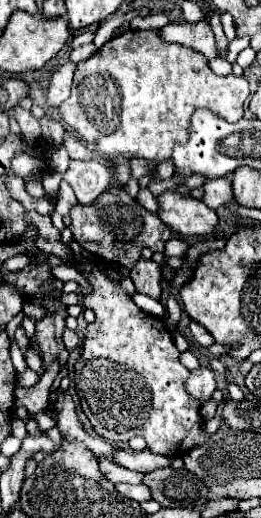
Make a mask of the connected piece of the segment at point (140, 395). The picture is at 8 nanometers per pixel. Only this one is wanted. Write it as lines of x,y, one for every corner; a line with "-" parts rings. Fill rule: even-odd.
79,263
75,269
87,279
91,285
91,293
83,297
83,307
95,311
95,321
87,325
83,351
79,361
75,363
75,389
81,401
81,409
91,421
93,429
107,439
109,443
127,443
131,437
139,435
147,441
147,447
153,453
161,453
167,457
181,457
189,449
205,443
209,437
203,435
203,423
199,413
199,403
189,397
183,383
189,377
189,369
185,369
179,361
179,349
167,329
165,321
153,315
147,315
137,309
131,297
121,289
121,285
109,279
97,265

